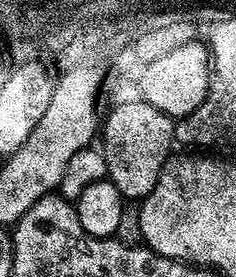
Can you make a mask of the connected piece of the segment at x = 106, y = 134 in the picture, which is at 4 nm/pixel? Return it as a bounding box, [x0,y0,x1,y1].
[101,97,175,201]

